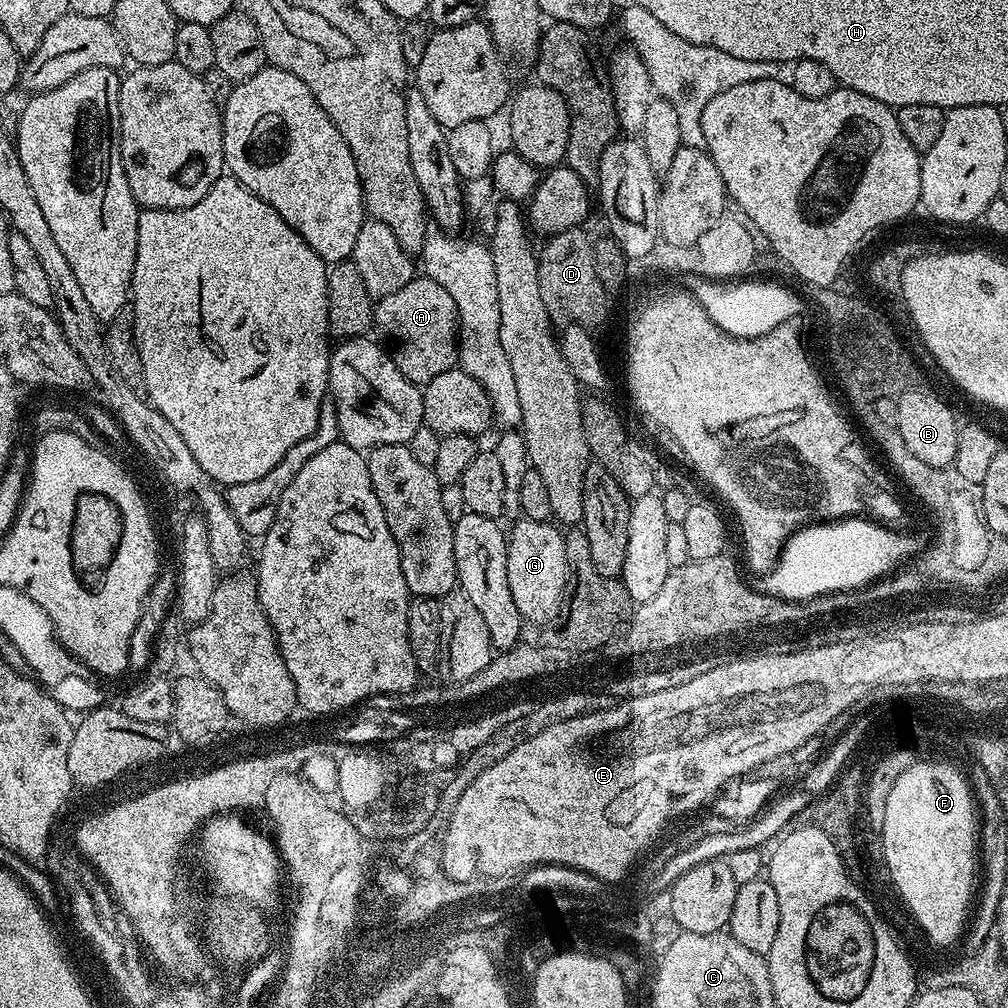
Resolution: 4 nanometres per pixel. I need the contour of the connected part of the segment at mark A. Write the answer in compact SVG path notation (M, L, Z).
M417 275L402 290L386 294L386 298L375 301L374 324L386 339L392 343L392 361L402 370L410 383L417 386L428 384L438 374L457 367L458 364L458 310L450 290L438 286L426 275Z

